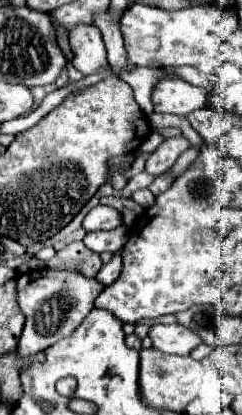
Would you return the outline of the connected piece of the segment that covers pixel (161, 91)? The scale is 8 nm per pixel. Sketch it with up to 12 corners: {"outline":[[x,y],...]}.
{"outline":[[164,78],[152,92],[156,112],[188,116],[208,106],[208,90]]}

